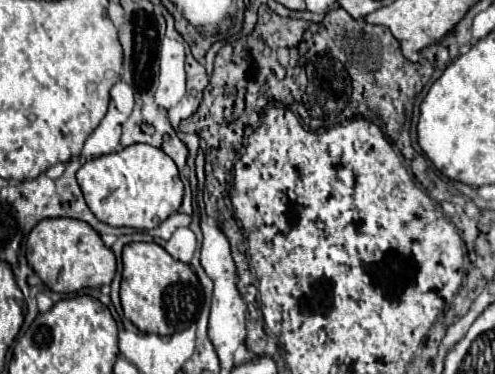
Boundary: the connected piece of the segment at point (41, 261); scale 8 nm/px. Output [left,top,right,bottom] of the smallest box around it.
[26,218,116,294]

